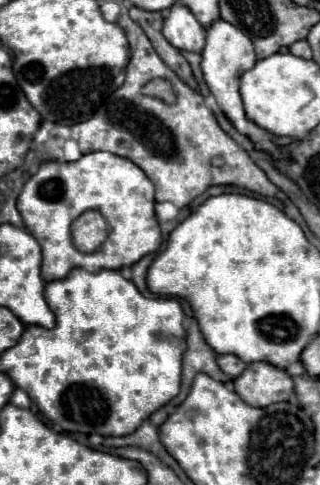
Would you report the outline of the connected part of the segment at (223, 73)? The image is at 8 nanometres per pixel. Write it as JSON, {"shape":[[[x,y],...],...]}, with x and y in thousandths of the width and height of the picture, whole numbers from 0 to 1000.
{"shape":[[[681,37],[669,41],[650,58],[644,58],[644,95],[631,103],[631,148],[638,148],[638,165],[663,190],[663,198],[675,202],[688,227],[725,247],[725,256],[738,260],[744,272],[756,276],[781,276],[781,285],[794,285],[794,293],[806,293],[806,301],[819,301],[819,309],[831,309],[844,322],[856,318],[863,301],[825,285],[825,272],[794,256],[781,252],[769,239],[763,239],[763,223],[756,223],[756,202],[750,202],[750,190],[744,190],[744,177],[750,177],[750,157],[781,144],[788,136],[800,132],[800,111],[794,111],[794,95],[781,87],[781,78],[731,58],[719,45]]]}

